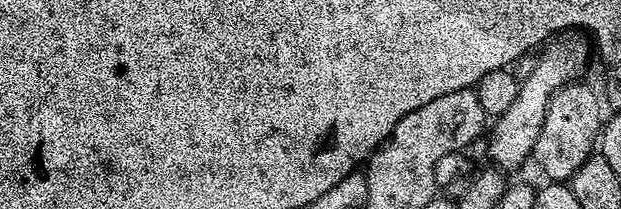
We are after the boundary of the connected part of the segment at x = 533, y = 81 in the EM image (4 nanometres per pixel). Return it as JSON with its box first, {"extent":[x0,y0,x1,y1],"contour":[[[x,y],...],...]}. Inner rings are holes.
{"extent":[487,30,589,169],"contour":[[[569,30],[553,36],[539,49],[537,66],[525,81],[520,82],[518,98],[514,98],[506,114],[495,117],[493,124],[496,125],[493,126],[492,133],[491,128],[487,133],[487,159],[497,169],[520,168],[527,160],[529,163],[534,146],[538,142],[538,134],[542,134],[542,122],[546,118],[546,106],[550,98],[562,86],[579,81],[583,77],[580,75],[588,68],[589,41],[584,41],[583,38],[585,39],[579,31]]]}

